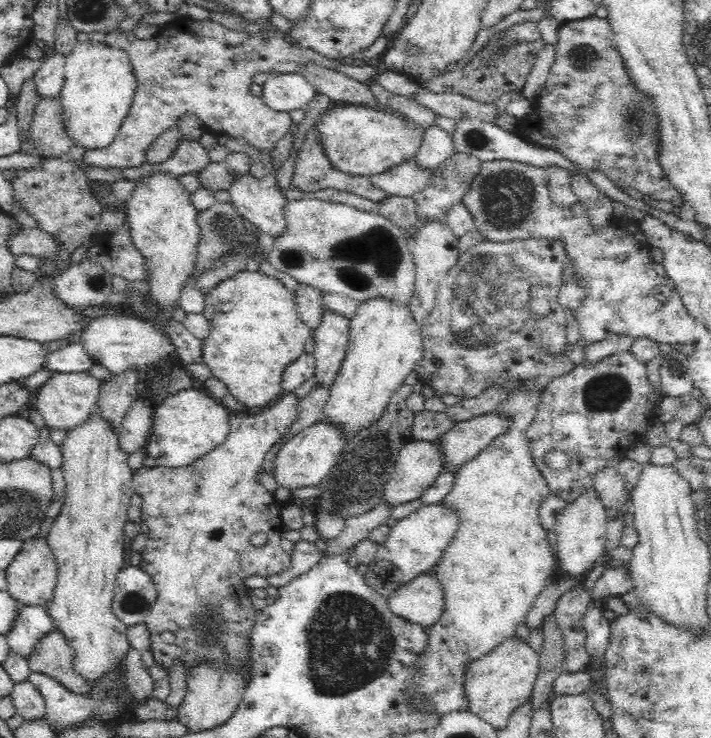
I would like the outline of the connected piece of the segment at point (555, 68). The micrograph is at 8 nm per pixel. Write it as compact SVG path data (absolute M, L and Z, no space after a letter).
M596 15L561 24L558 42L554 45L555 59L549 70L546 86L532 98L531 110L537 110L538 119L531 122L524 116L515 133L537 148L554 149L580 170L603 173L618 188L636 189L652 202L662 206L682 206L682 195L670 185L660 167L660 142L654 103L629 80L619 54L611 47L611 24Z

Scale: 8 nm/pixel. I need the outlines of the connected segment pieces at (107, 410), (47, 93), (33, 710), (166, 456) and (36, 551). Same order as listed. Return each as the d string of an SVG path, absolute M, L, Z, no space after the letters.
M128 369L122 374L111 374L107 381L101 381L96 411L115 431L120 428L125 412L138 398L140 376L136 369Z
M59 52L51 53L42 62L42 66L33 74L33 81L36 85L37 98L56 98L65 83L64 65L65 58Z
M30 681L15 684L10 696L16 710L15 714L22 716L23 720L32 722L45 716L44 698Z
M194 387L169 393L167 398L154 406L153 426L145 447L147 456L155 458L160 466L190 466L226 440L230 433L230 413L219 401Z
M32 537L23 541L15 559L5 570L8 594L24 606L44 606L52 600L59 570L46 538Z

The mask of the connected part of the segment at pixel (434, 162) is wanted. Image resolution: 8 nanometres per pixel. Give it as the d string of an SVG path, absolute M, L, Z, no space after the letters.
M434 125L427 127L423 134L422 146L415 155L415 162L421 170L434 170L450 157L454 156L454 141L452 135Z

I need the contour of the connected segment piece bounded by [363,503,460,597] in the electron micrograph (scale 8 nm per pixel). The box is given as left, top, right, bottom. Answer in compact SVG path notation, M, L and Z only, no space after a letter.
M444 503L426 504L399 520L390 530L390 536L379 543L376 556L363 575L373 591L387 597L397 586L428 572L438 564L444 551L458 530L460 517Z

